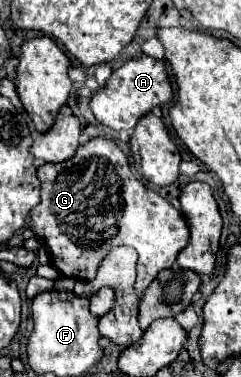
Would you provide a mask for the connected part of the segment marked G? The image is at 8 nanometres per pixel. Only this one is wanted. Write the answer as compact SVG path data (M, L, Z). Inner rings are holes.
M98 137L88 141L86 145L80 145L80 151L68 163L60 163L60 167L56 165L38 167L38 179L42 183L42 201L30 211L32 231L48 247L50 263L66 277L84 281L94 279L98 265L108 255L108 251L118 245L128 245L138 251L138 277L134 289L136 295L142 297L152 279L156 279L156 275L162 269L174 265L178 253L190 239L190 231L186 227L182 213L132 175L128 157L110 139Z

